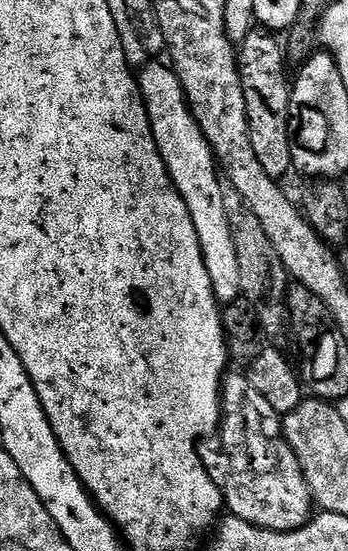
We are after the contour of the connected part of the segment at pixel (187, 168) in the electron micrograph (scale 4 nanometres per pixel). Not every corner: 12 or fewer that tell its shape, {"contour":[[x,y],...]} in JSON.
{"contour":[[165,61],[137,71],[156,148],[222,304],[242,292],[210,145]]}

